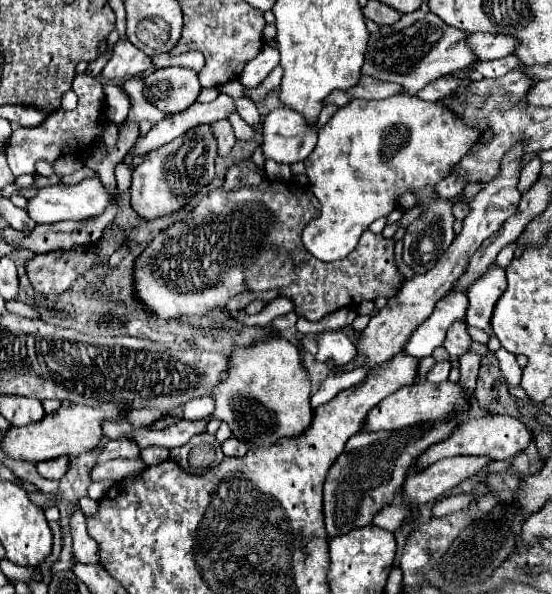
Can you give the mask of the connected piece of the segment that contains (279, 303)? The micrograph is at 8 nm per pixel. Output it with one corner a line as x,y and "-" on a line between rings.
277,297
277,299
273,299
271,303
267,303
267,307
265,307
261,313
257,313
257,315
247,315
247,313
241,309
241,311
237,311
237,315
231,315
231,313
229,313
229,317
235,319
235,321
239,321
239,323
243,323
243,325
265,327
265,325
269,325
275,317
279,317
279,315
283,315
283,313
289,313
289,311
293,311
293,303
291,303
287,297

